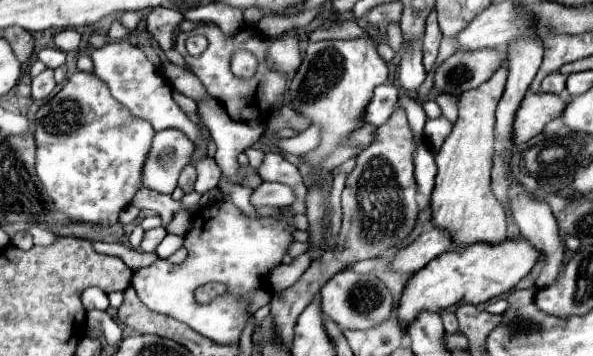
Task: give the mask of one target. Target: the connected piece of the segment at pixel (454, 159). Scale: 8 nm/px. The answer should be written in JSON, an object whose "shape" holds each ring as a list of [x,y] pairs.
{"shape":[[[500,67],[490,81],[462,93],[458,103],[458,121],[436,153],[436,187],[432,193],[432,219],[436,227],[452,227],[456,231],[456,247],[476,241],[500,243],[506,239],[506,209],[492,193],[492,157],[494,157],[494,111],[504,93],[508,67]]]}

